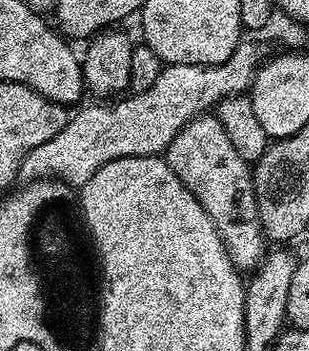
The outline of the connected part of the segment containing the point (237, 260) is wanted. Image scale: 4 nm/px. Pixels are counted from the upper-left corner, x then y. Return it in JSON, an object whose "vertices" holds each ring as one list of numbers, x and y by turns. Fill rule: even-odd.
{"vertices":[[218,114,199,115,186,123,167,147,165,158,173,173,177,173,189,193,193,193,205,213,209,213,213,225,217,225,233,265,240,272,254,272,265,258,269,240,259,220,253,167,233,149,233,141,229,141,225,129,221,129]]}

